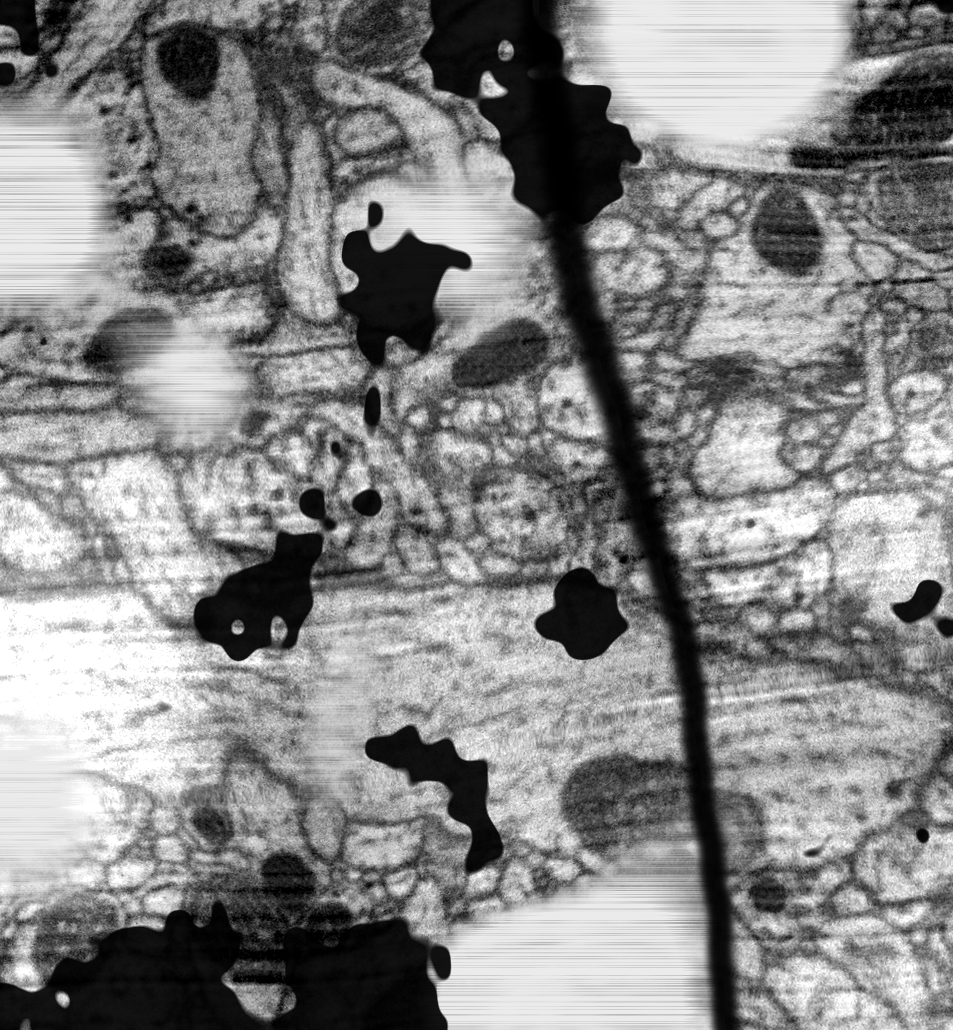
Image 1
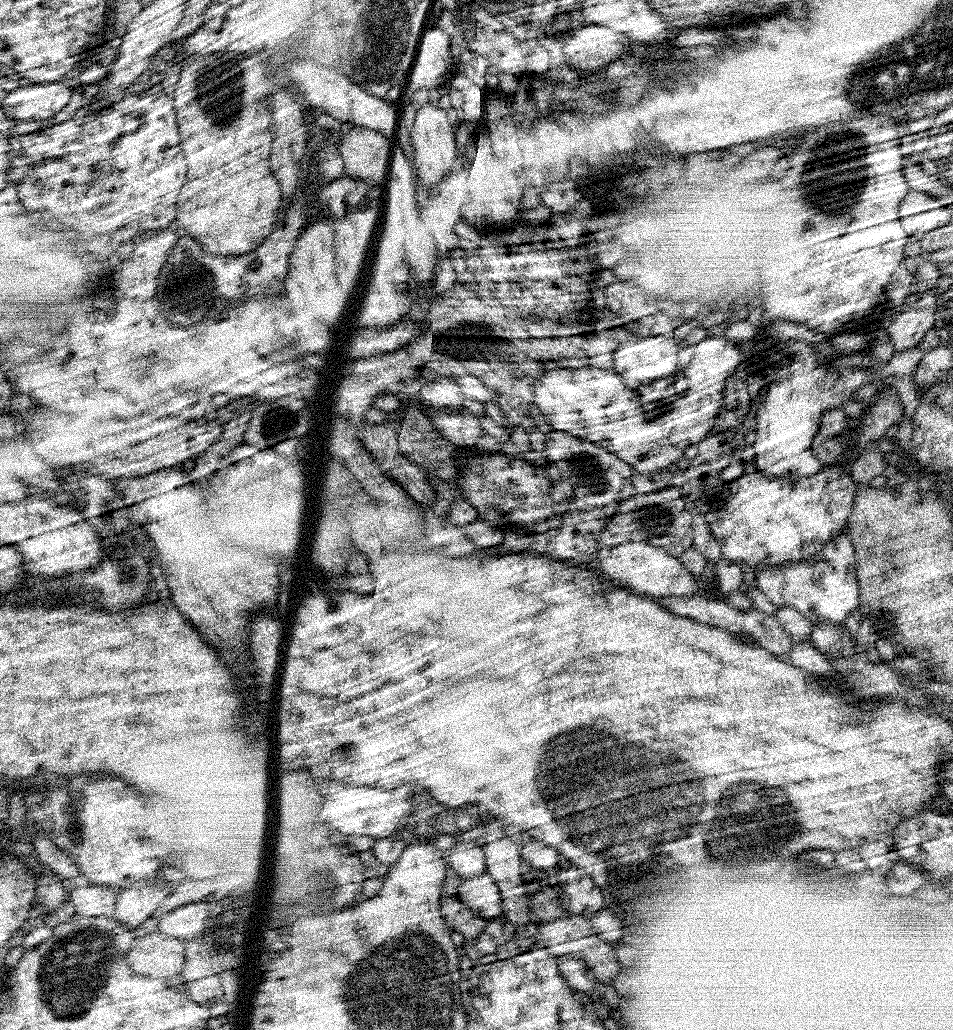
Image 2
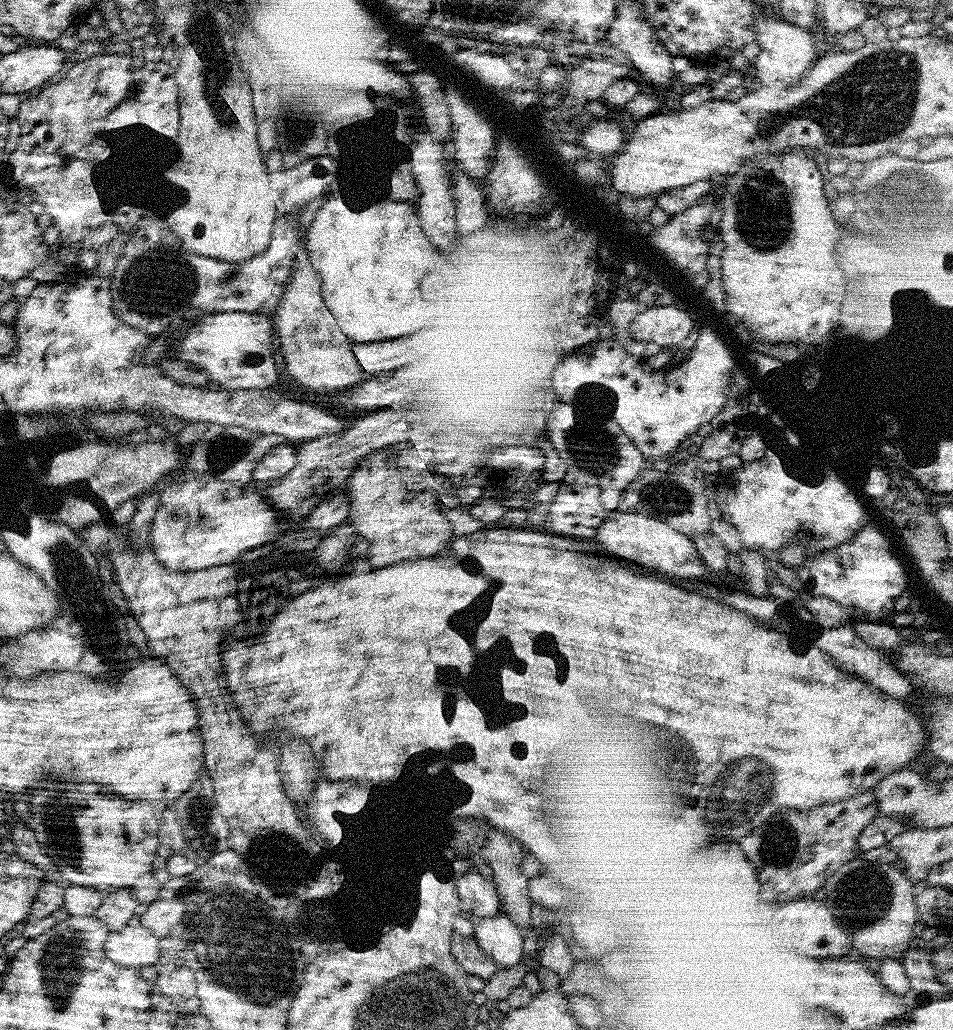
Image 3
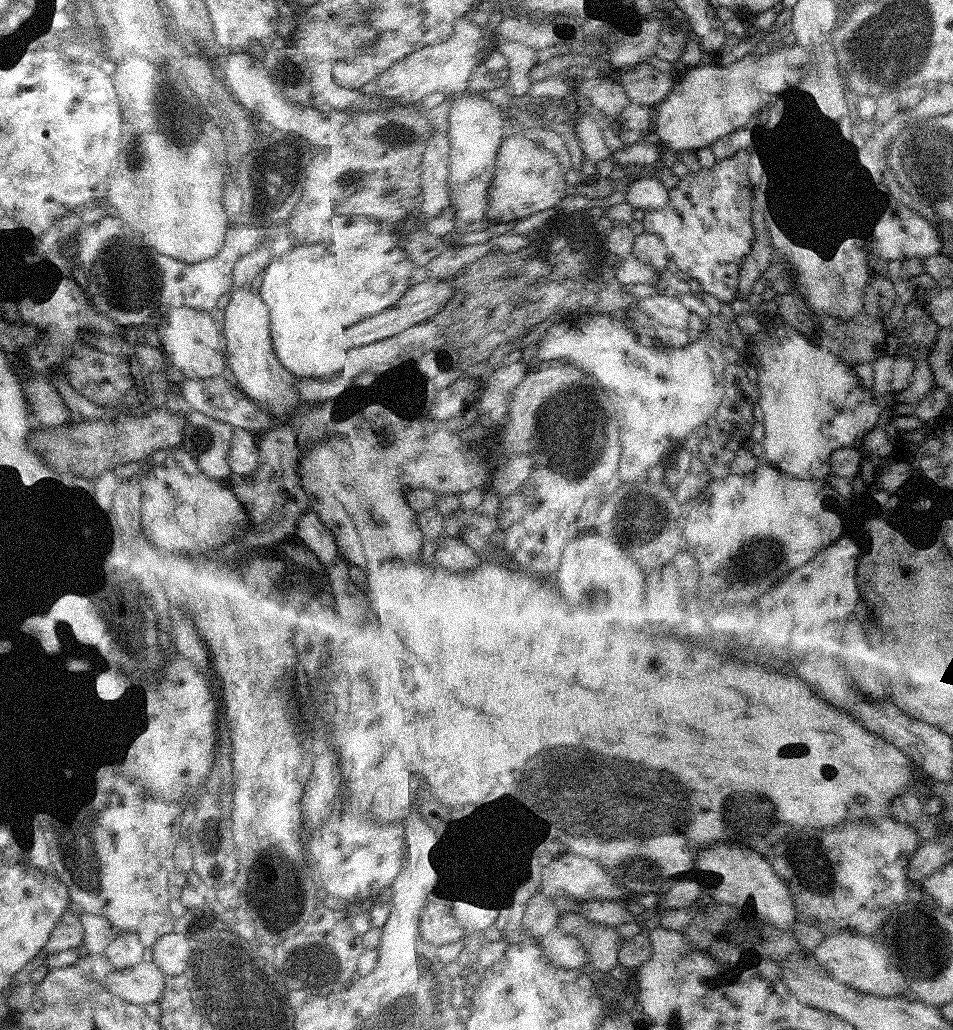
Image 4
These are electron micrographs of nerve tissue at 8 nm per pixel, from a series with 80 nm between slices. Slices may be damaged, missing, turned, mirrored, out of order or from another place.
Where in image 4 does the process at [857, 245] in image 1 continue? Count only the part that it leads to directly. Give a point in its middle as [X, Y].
[901, 231]

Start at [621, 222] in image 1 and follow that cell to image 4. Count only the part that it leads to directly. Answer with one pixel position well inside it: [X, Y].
[647, 193]

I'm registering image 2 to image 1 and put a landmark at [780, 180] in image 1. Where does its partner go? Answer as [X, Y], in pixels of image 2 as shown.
[834, 133]

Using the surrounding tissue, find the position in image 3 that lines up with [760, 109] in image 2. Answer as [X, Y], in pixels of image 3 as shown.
[701, 152]

